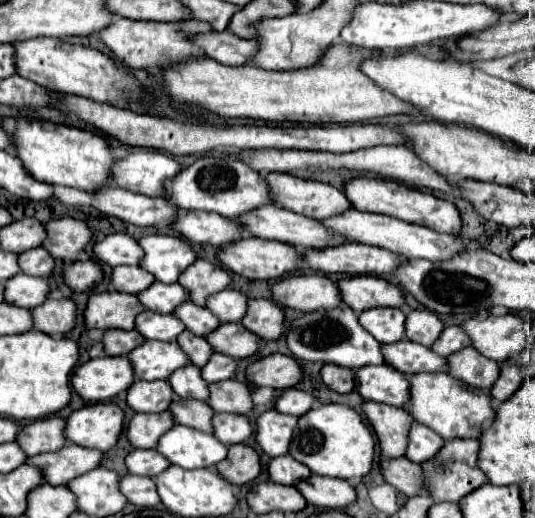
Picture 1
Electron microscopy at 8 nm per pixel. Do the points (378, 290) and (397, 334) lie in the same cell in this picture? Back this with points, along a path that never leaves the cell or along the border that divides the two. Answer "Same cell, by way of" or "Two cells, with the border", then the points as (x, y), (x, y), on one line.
Two cells, with the border (358, 315), (360, 312), (363, 312), (364, 310), (371, 310), (372, 308), (404, 308)

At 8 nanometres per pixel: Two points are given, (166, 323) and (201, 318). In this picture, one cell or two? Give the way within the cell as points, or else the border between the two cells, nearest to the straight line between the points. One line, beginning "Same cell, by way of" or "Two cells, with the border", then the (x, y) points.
Two cells, with the border (172, 313), (178, 320), (180, 320), (182, 324), (184, 324), (185, 329)

